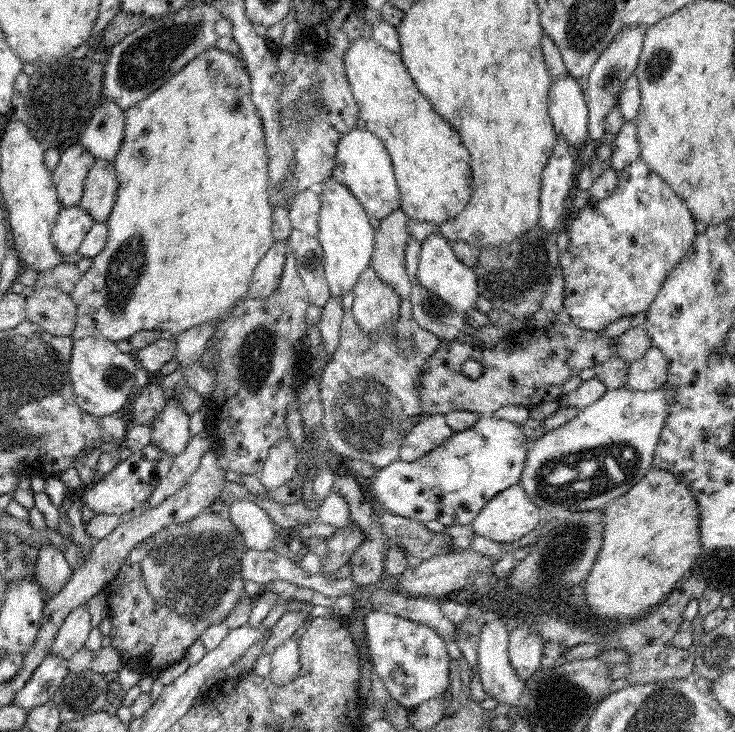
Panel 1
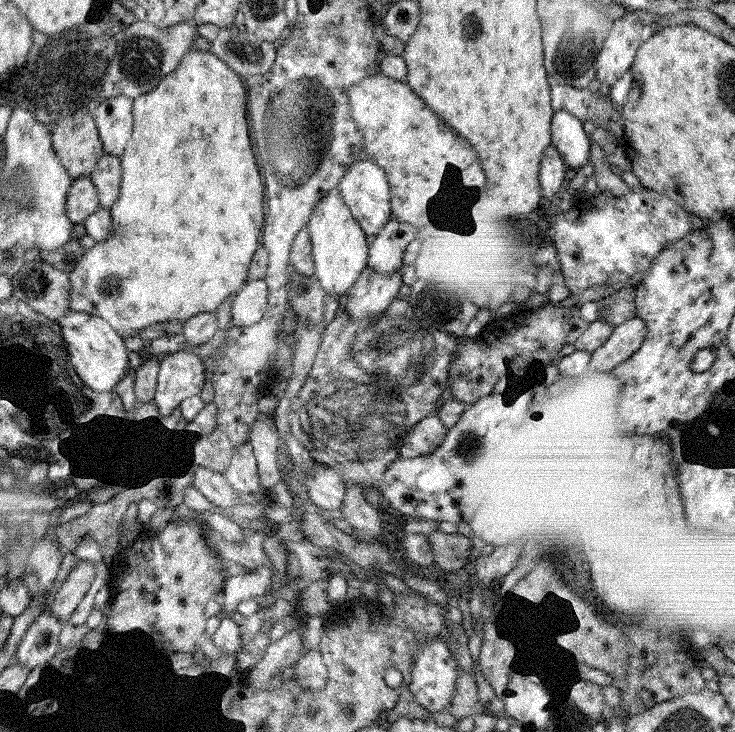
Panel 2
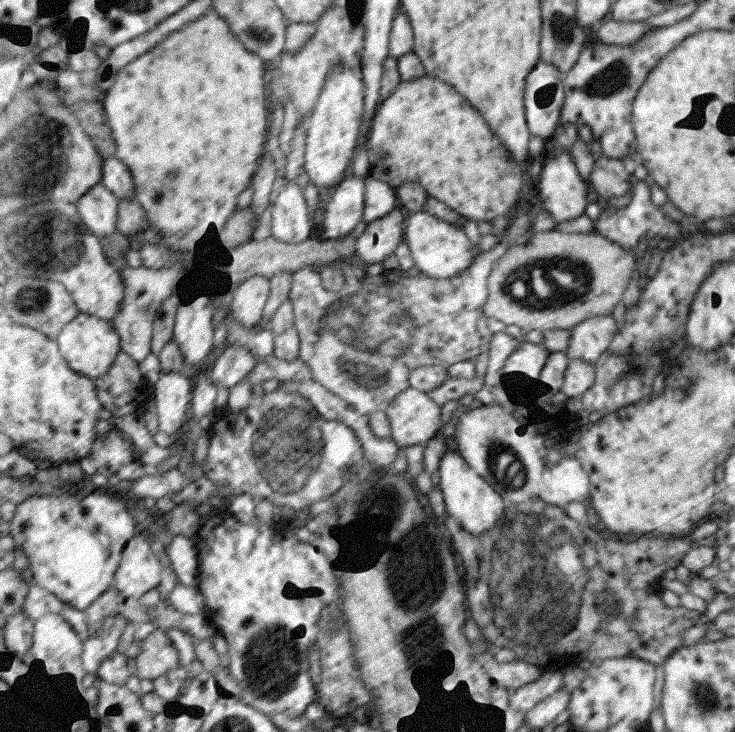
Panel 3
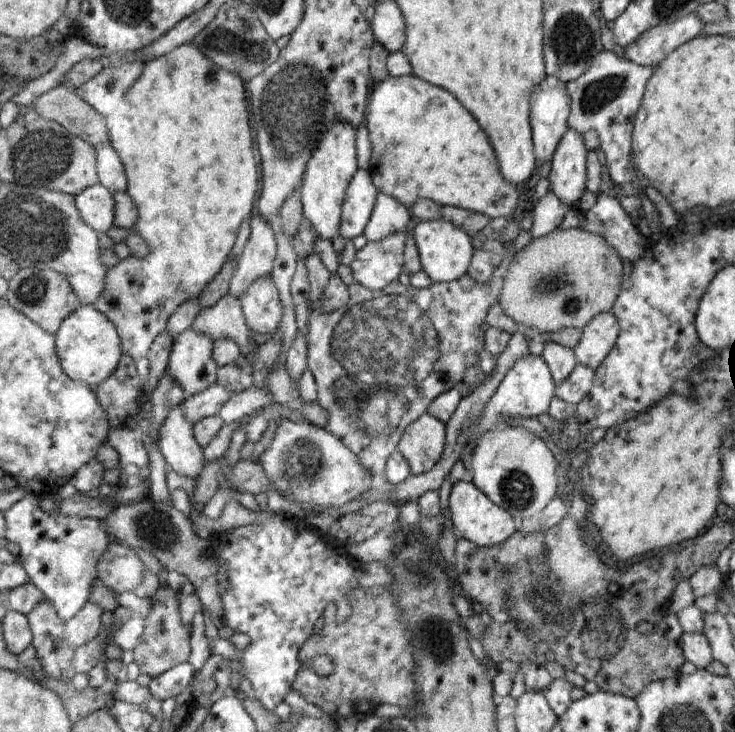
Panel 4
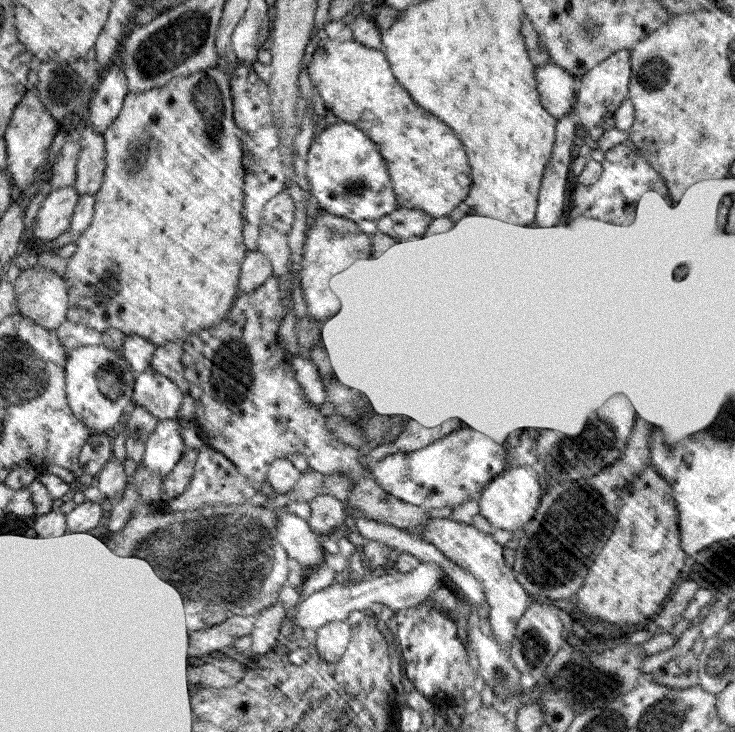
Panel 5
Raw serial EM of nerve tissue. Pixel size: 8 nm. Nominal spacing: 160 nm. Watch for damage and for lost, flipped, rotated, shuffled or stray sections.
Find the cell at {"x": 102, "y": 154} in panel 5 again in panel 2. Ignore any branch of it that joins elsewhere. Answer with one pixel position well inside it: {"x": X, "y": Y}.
{"x": 108, "y": 175}

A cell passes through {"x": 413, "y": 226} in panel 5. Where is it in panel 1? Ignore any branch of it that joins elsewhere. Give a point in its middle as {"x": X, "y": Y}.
{"x": 474, "y": 43}

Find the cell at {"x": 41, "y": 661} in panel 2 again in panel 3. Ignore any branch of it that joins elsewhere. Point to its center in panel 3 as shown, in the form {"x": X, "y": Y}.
{"x": 79, "y": 544}

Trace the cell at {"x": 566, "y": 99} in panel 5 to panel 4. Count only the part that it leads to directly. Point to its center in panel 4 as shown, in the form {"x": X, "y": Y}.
{"x": 569, "y": 166}

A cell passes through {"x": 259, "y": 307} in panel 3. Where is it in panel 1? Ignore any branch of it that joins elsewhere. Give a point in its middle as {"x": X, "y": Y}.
{"x": 265, "y": 282}

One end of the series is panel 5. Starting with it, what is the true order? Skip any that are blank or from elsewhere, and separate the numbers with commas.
5, 1, 2, 4, 3

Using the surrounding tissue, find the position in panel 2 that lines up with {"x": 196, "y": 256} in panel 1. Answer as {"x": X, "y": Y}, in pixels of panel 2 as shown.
{"x": 188, "y": 267}

